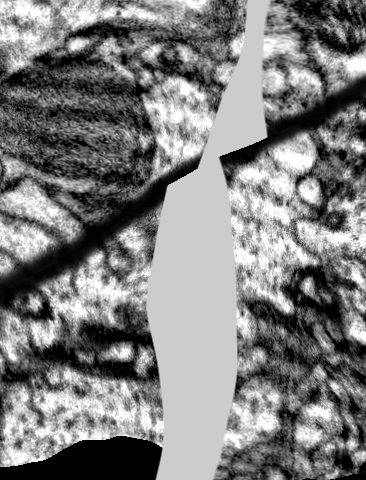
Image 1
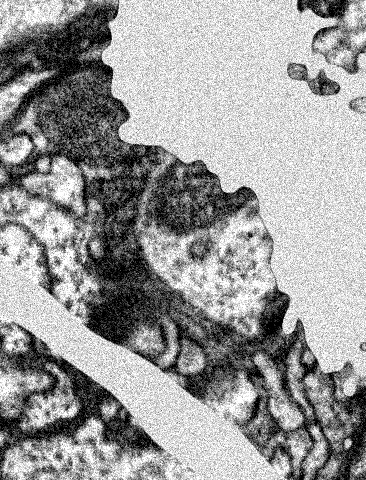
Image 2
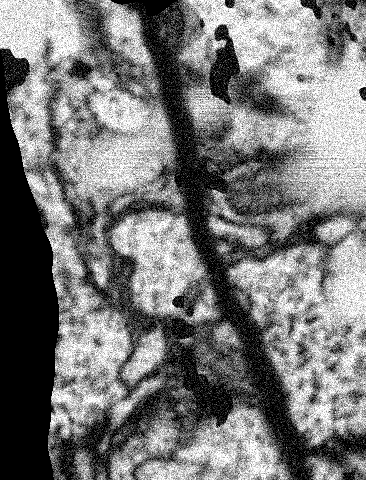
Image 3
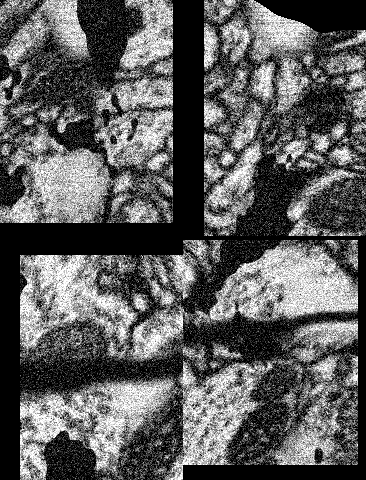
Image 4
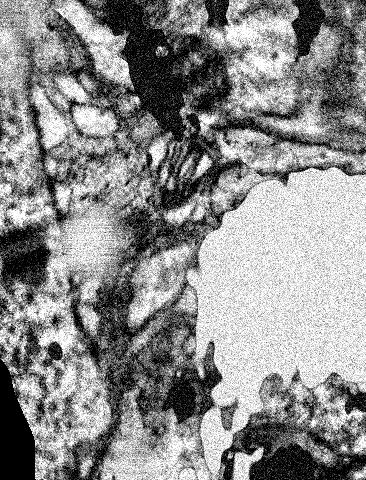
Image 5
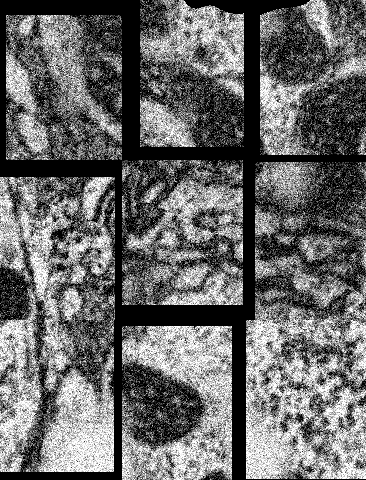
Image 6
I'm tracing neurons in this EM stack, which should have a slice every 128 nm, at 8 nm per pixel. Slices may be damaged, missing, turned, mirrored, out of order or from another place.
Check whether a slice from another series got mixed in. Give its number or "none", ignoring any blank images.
4

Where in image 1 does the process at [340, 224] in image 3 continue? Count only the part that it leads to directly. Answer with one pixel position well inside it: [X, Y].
[28, 200]

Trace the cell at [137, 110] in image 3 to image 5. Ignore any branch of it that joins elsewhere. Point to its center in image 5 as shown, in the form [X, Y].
[95, 122]

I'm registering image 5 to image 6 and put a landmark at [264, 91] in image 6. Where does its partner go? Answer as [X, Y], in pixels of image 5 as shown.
[245, 32]

